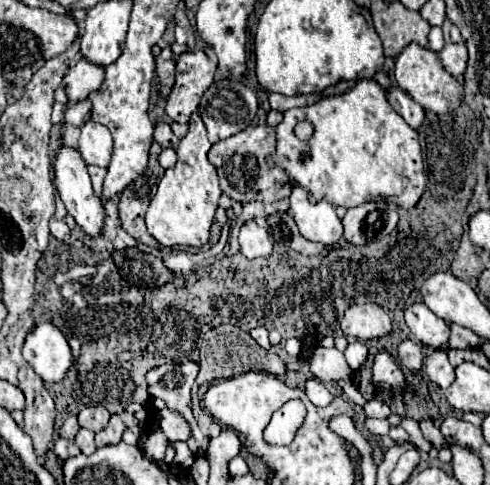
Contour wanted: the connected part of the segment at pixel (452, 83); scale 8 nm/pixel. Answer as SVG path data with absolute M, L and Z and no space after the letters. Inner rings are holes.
M410 43L396 57L394 75L396 75L396 83L398 83L398 87L402 91L406 91L424 109L430 109L430 111L434 111L438 115L452 113L462 103L462 93L464 93L462 85L456 81L456 77L452 77L450 73L444 71L444 67L442 67L442 63L438 59L438 53L434 53L434 51L426 49L426 47L420 47L418 43Z

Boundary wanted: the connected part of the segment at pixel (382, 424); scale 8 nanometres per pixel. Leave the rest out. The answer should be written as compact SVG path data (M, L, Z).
M366 419L362 423L362 429L370 435L370 437L384 437L390 429L388 421L386 419Z

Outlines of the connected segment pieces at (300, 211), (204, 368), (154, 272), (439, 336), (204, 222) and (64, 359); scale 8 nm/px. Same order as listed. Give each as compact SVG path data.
M294 187L290 195L290 213L304 239L332 247L342 237L342 223L328 201L310 203L304 187Z
M222 325L222 327L216 327L214 331L208 331L206 335L202 335L202 343L198 343L198 351L200 351L200 373L198 373L194 391L192 391L194 393L192 395L194 397L192 411L194 411L194 417L200 425L200 429L208 437L218 437L222 433L220 423L212 415L208 415L204 411L204 407L200 405L202 395L212 385L212 381L230 379L230 377L242 375L246 371L266 371L266 373L272 373L272 375L284 375L286 373L286 365L282 363L282 359L274 351L262 351L262 347L258 347L258 343L254 343L254 339L238 327Z
M138 247L114 251L112 259L114 259L120 275L134 287L156 289L156 287L162 287L162 285L174 281L174 275L164 267L162 259L140 251Z
M412 303L410 307L406 307L404 317L414 337L424 345L434 349L448 345L448 335L450 335L448 325L442 319L438 319L424 303Z
M192 113L190 131L176 147L178 161L166 169L146 213L146 227L162 247L202 247L210 239L210 227L222 195L216 167L208 161L210 147L202 117Z
M48 321L28 331L22 355L28 365L48 383L62 381L72 365L72 351L64 333Z

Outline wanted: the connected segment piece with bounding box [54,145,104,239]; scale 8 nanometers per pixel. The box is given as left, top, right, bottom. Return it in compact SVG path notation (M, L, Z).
M62 145L62 149L58 151L58 157L56 157L56 189L58 189L58 195L62 199L62 203L66 205L68 213L74 217L76 225L82 229L84 235L88 237L100 237L104 233L104 205L102 205L102 199L96 197L94 189L92 189L92 183L90 183L90 175L86 171L86 163L82 161L80 153L74 151L74 149L68 149L66 145Z

